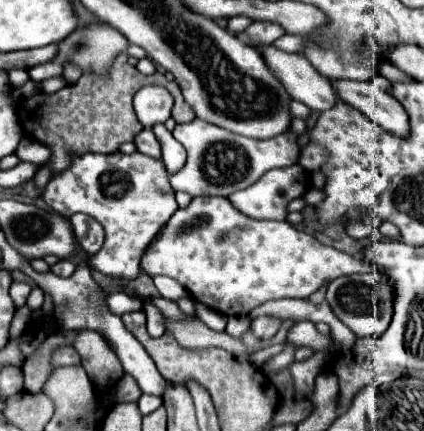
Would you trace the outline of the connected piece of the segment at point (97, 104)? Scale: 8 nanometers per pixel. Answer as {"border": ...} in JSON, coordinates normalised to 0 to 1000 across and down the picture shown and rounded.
{"border":[[[278,123],[269,146],[259,151],[255,169],[203,169],[189,179],[184,193],[156,197],[151,206],[132,216],[104,216],[90,211],[75,225],[61,225],[42,239],[38,258],[47,271],[47,285],[57,295],[57,309],[75,318],[80,327],[108,336],[123,360],[113,369],[113,387],[123,406],[146,401],[170,383],[175,360],[198,355],[274,355],[288,332],[316,327],[316,318],[335,304],[335,290],[325,285],[316,253],[311,253],[311,225],[325,206],[344,197],[377,197],[392,202],[410,225],[410,281],[415,285],[443,285],[458,276],[453,253],[439,244],[425,202],[410,188],[396,188],[382,169],[363,174],[335,174],[321,155],[311,155],[297,142],[297,123]]]}

